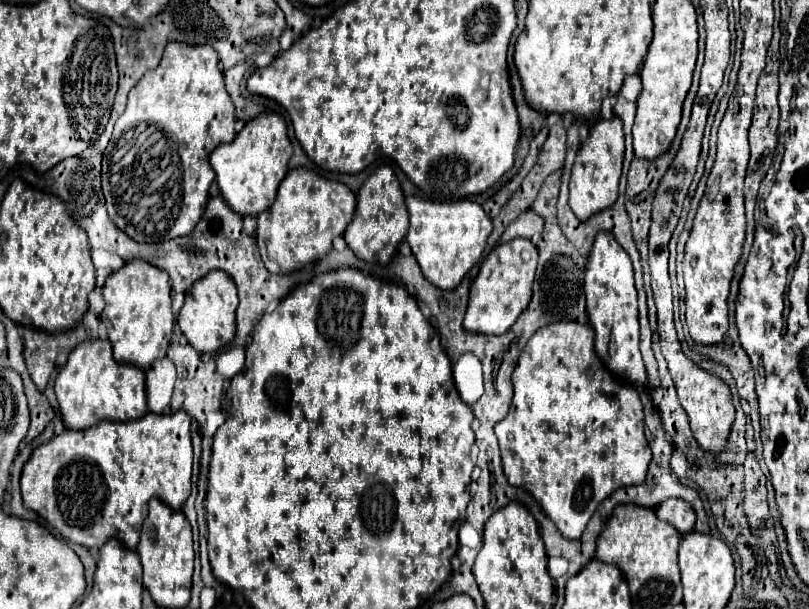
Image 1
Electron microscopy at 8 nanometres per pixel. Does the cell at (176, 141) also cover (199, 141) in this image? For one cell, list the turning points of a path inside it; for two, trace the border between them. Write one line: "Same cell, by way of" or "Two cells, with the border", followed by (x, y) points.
Same cell, by way of (199, 130)

